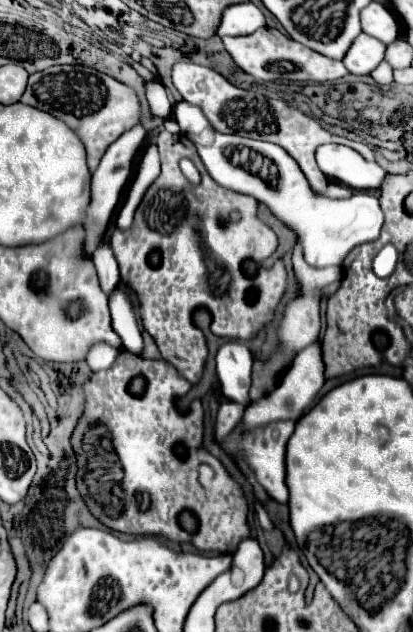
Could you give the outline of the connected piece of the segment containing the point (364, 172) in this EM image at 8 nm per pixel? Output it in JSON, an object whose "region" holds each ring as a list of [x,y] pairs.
{"region":[[[341,144],[319,146],[317,164],[327,178],[333,178],[355,190],[377,190],[387,176],[377,162],[369,162],[353,148]]]}

